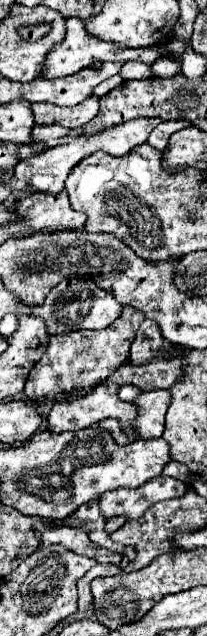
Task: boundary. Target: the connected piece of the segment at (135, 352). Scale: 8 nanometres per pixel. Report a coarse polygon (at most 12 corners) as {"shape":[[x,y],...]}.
{"shape":[[147,319],[131,343],[133,365],[169,359],[179,345],[163,339],[155,321]]}

